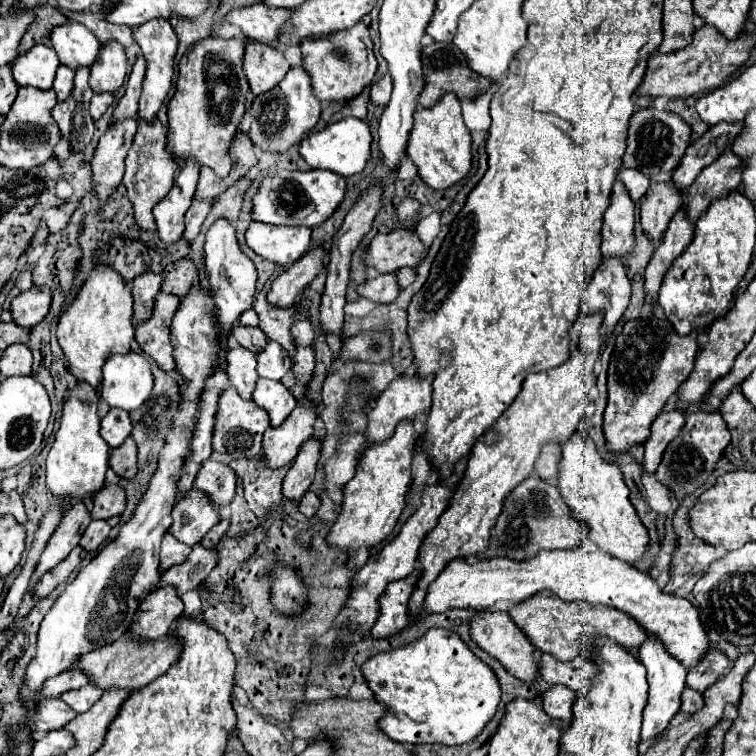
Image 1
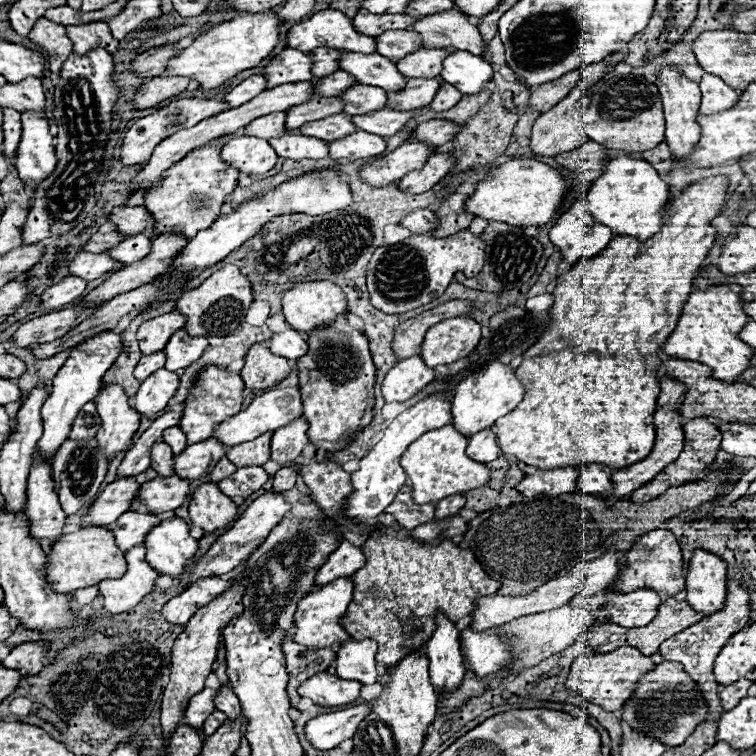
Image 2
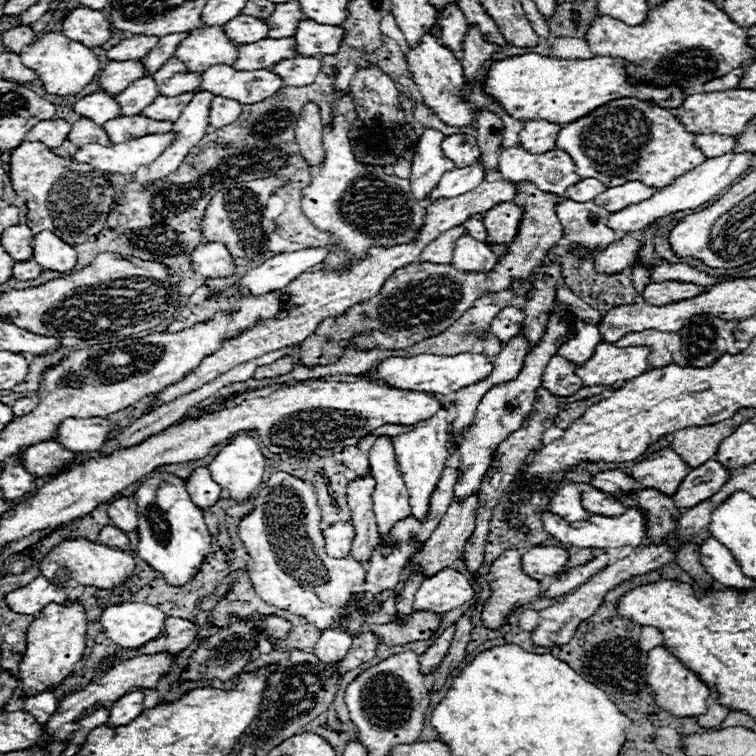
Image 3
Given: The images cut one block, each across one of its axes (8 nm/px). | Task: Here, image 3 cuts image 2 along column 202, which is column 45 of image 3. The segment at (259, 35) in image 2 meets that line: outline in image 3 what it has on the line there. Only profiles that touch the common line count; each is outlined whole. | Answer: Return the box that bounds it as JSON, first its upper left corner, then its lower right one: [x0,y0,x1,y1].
[20,32,100,96]

